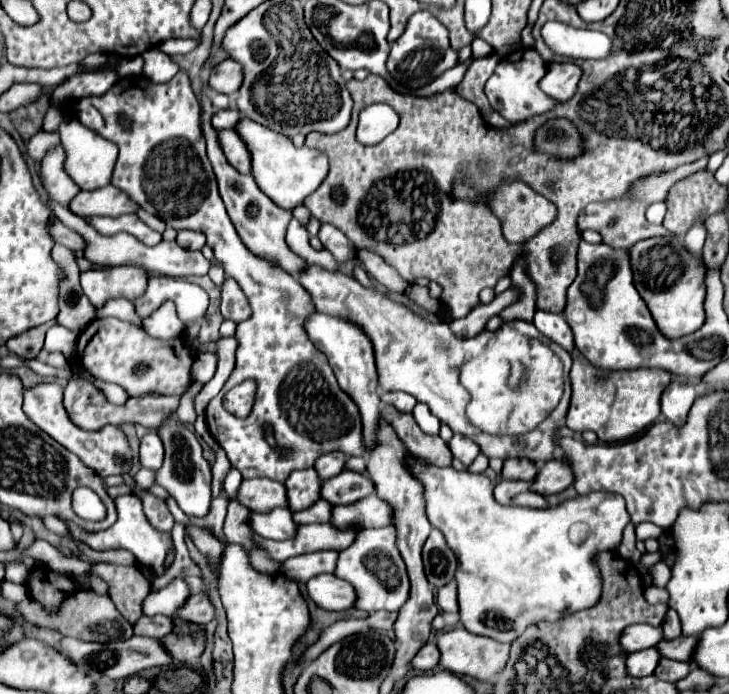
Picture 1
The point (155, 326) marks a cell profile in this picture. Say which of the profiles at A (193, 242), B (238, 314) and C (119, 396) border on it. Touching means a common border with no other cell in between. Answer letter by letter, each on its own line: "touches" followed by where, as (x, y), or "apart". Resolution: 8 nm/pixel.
A: apart
B: apart
C: apart

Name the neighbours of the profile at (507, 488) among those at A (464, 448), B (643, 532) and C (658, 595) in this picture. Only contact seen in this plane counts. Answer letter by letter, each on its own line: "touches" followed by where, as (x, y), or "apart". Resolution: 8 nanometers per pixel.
A: apart
B: apart
C: apart

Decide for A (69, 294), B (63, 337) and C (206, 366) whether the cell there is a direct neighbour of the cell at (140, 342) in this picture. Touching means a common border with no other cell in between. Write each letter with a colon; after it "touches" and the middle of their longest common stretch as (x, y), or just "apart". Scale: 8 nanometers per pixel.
A: touches (87, 326)
B: touches (76, 347)
C: touches (191, 368)

